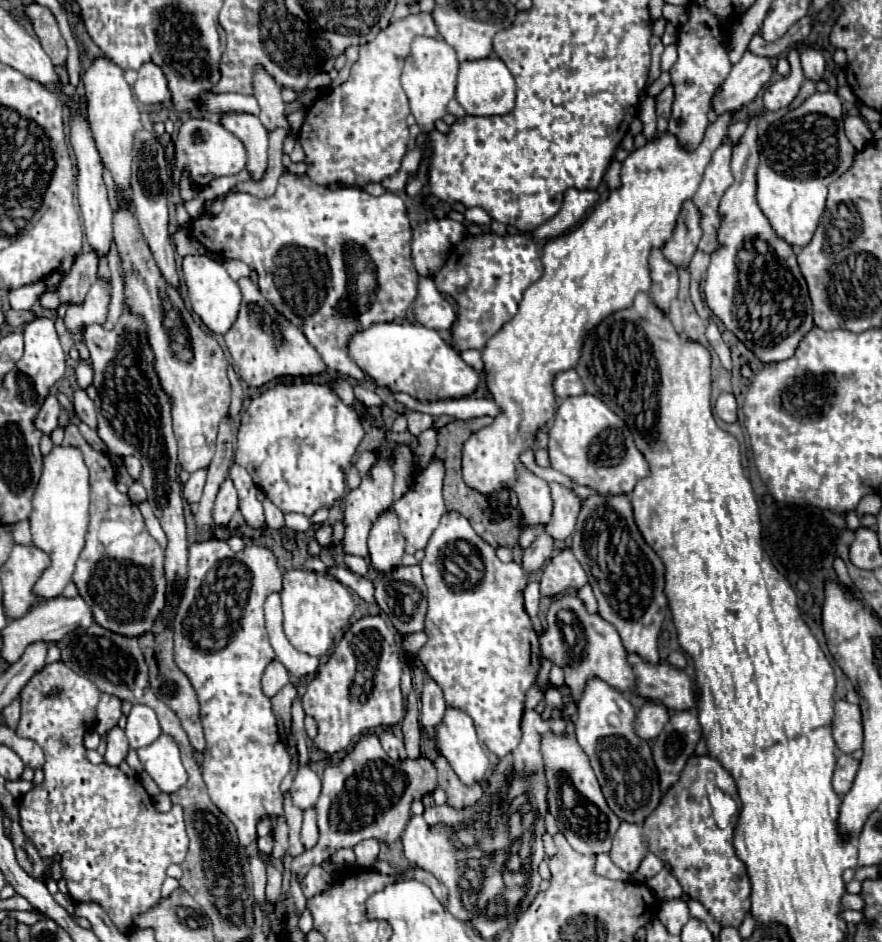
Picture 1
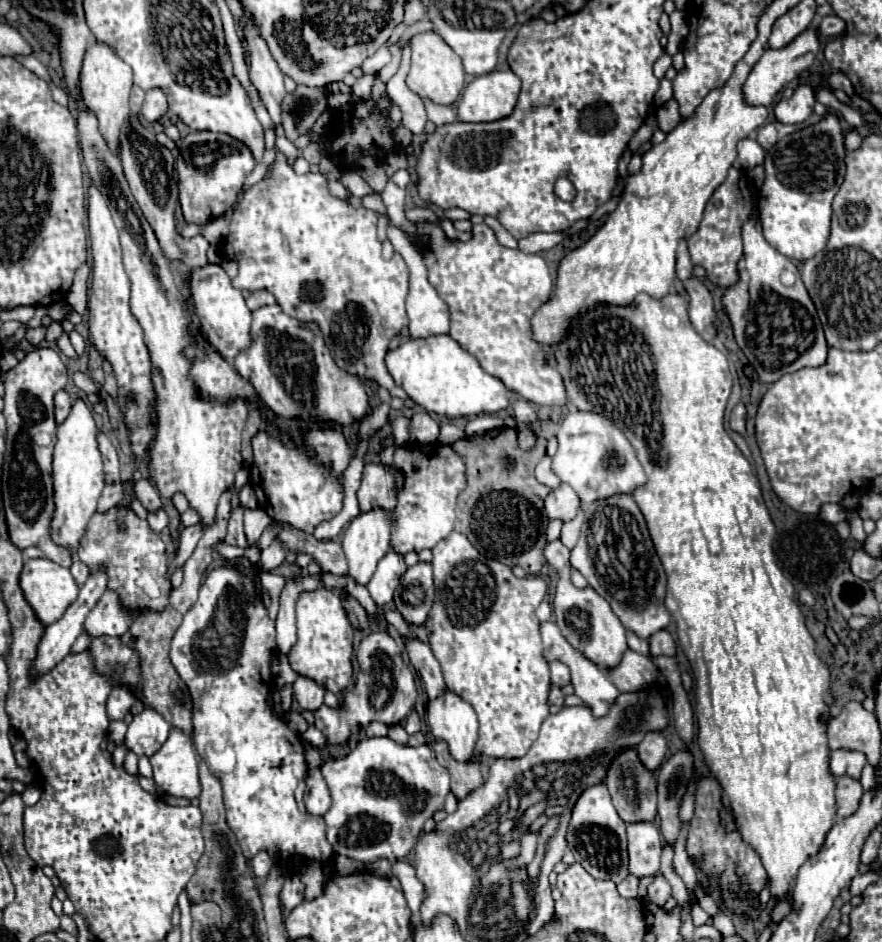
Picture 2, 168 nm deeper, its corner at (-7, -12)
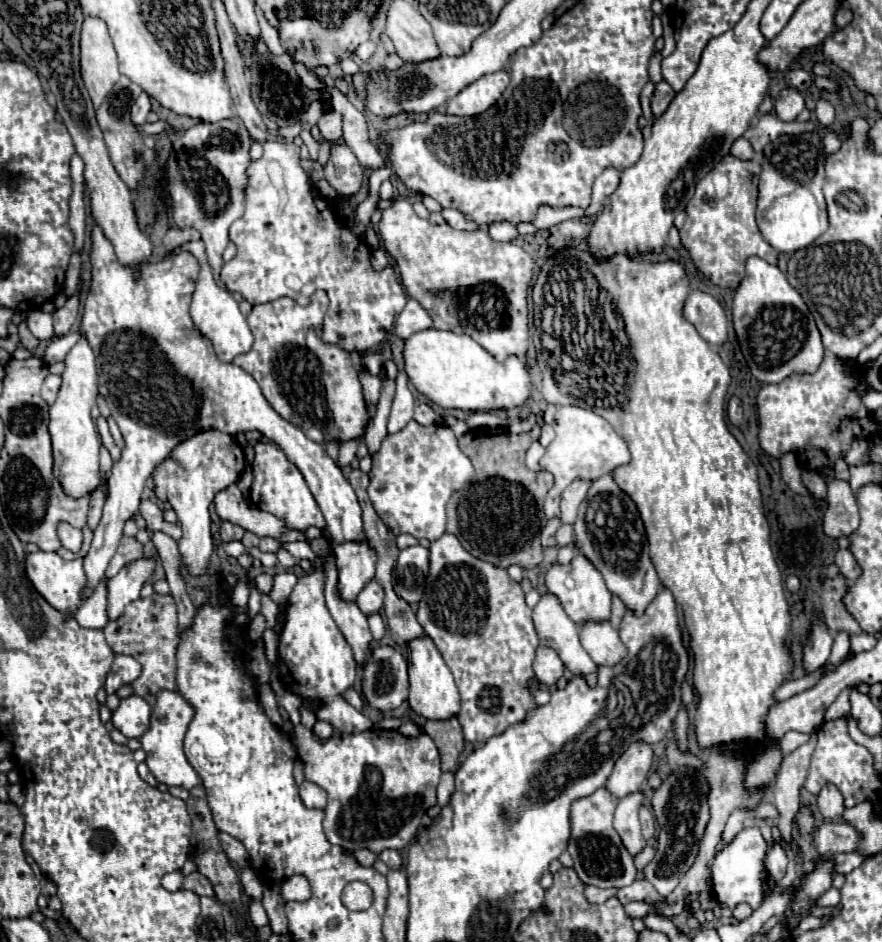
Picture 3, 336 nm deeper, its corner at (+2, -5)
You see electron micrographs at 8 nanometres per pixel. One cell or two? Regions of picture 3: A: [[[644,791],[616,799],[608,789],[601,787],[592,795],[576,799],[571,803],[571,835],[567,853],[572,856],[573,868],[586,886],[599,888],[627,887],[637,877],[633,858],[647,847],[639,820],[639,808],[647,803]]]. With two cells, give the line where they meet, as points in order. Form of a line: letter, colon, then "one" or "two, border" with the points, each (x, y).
A: two, border (617, 799), (612, 825), (621, 843), (633, 857)

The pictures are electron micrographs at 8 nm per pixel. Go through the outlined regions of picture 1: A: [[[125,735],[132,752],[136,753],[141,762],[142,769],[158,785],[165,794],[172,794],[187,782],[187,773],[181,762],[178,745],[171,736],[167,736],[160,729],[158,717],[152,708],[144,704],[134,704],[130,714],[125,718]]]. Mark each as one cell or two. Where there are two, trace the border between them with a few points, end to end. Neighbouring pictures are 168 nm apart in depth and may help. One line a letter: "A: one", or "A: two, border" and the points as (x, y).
A: two, border (162, 732), (151, 743), (139, 747), (134, 752)

